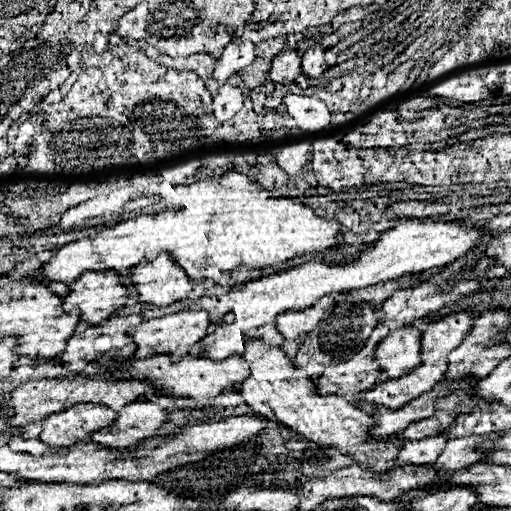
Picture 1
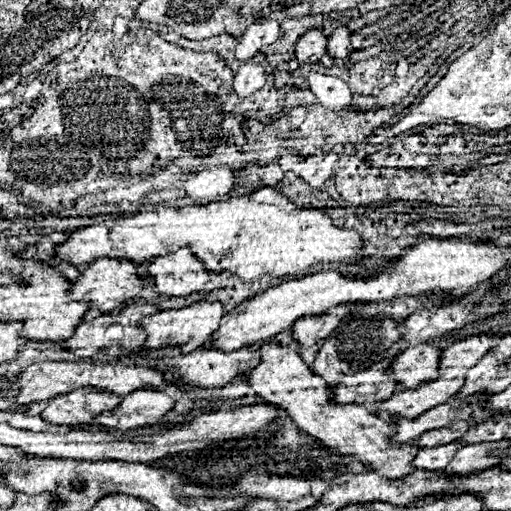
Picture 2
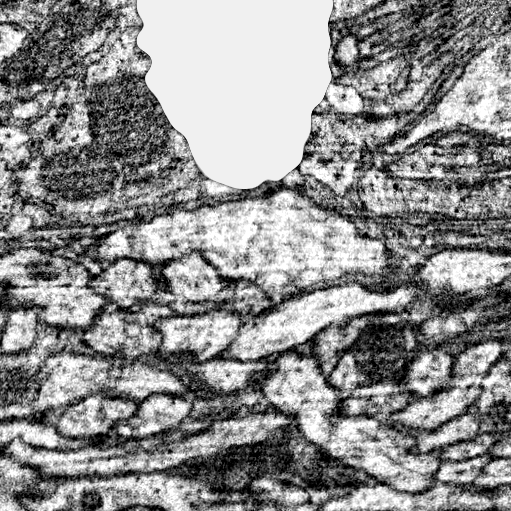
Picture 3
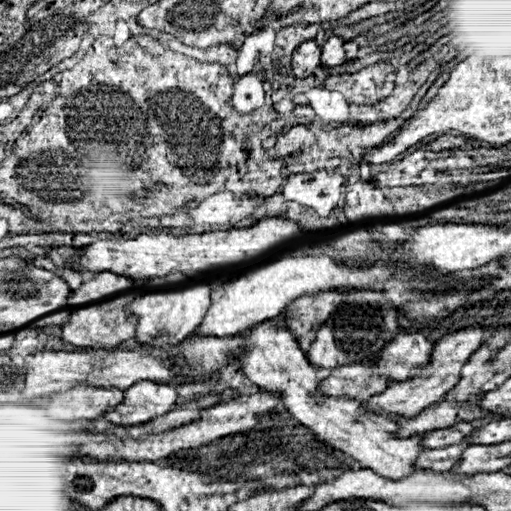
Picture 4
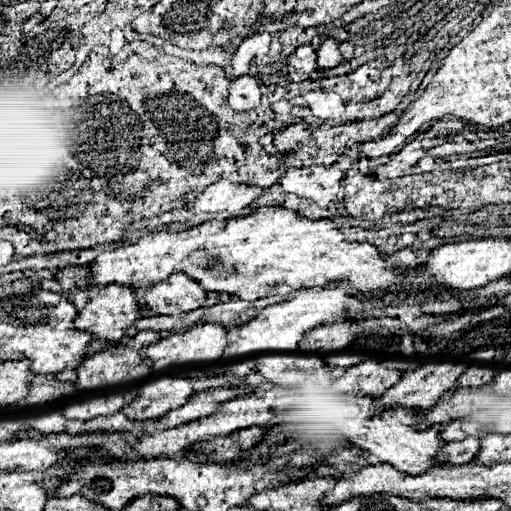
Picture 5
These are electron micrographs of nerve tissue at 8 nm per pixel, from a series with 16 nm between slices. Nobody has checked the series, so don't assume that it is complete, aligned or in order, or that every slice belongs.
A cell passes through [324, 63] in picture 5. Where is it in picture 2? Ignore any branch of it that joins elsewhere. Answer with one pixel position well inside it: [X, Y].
[339, 45]

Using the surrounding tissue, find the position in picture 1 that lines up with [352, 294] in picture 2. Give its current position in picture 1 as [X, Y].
[335, 285]

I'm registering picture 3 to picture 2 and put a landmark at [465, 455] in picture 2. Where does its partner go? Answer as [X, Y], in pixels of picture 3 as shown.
[492, 470]

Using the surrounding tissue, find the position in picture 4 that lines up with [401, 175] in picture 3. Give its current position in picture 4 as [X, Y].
[390, 183]

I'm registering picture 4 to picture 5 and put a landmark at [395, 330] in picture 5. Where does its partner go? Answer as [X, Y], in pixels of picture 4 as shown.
[380, 305]

